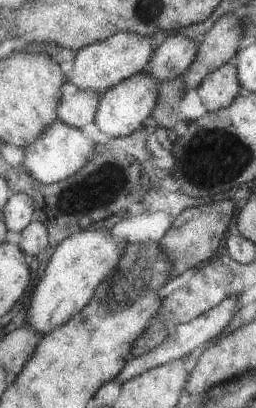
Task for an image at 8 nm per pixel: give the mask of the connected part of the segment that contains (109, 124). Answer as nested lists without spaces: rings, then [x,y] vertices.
[[[144,71],[132,74],[129,78],[102,92],[92,121],[95,122],[97,130],[103,134],[109,134],[111,137],[127,136],[141,127],[143,121],[155,110],[157,96],[159,96],[159,82],[155,82]]]

